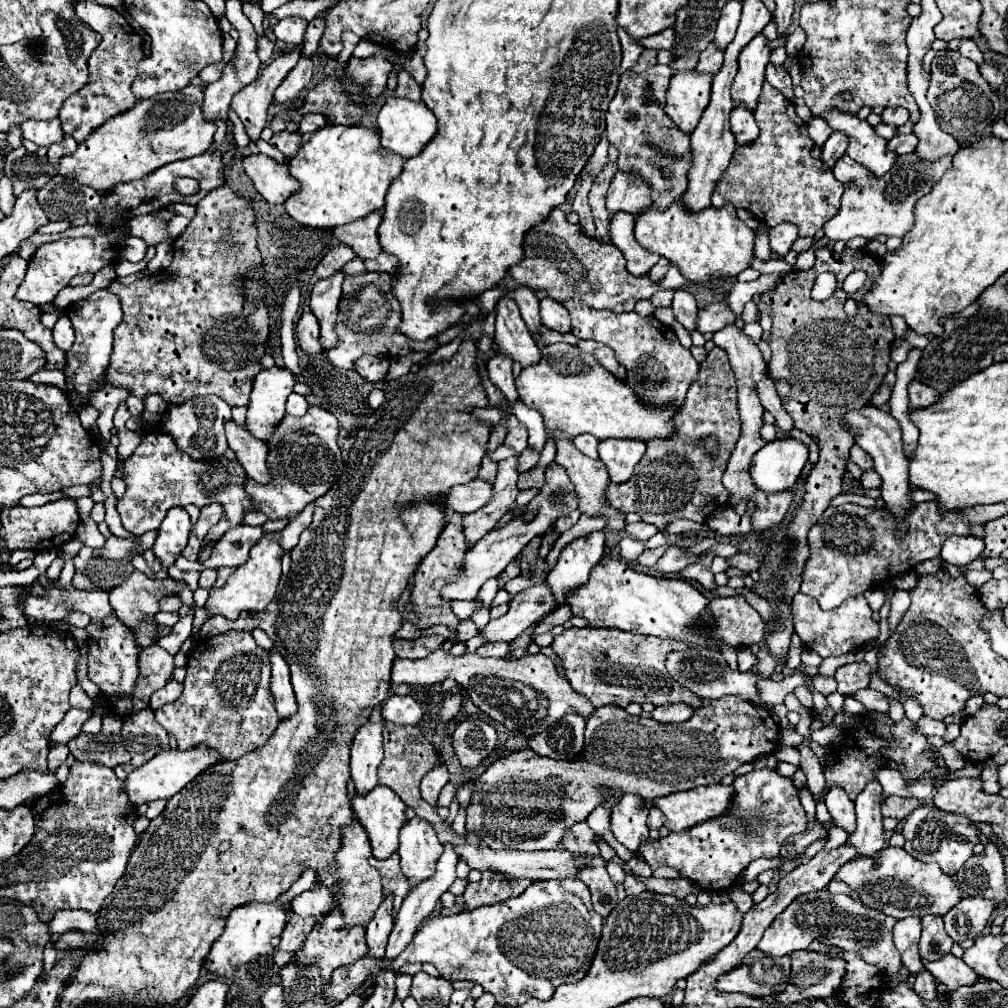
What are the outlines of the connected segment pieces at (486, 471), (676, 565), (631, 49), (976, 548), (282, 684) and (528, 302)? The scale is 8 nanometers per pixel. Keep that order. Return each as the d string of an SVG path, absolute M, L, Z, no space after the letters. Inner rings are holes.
M485 455L483 467L479 469L477 479L483 479L483 481L487 481L487 483L493 483L493 481L495 481L495 475L497 475L497 463L491 461L491 459Z
M671 545L671 547L661 555L661 559L653 565L653 571L655 571L655 575L677 573L677 571L681 571L683 567L687 567L689 563L695 563L695 561L697 561L697 557L687 557L681 547Z
M621 27L617 29L617 35L619 35L619 41L621 41L621 53L623 53L621 67L623 67L623 71L627 71L627 69L631 69L631 67L637 63L643 47L641 47L637 41L633 41L633 39L627 35L627 31L621 29Z
M951 535L941 549L941 557L951 565L967 565L983 553L983 539L973 535Z
M273 651L271 653L271 667L273 667L273 675L271 675L271 693L275 699L275 709L279 719L291 717L297 713L297 703L295 703L295 693L291 687L291 677L289 677L289 665L285 663L285 659Z
M519 285L513 291L513 299L521 311L521 317L531 333L531 337L537 341L539 339L539 327L541 327L541 317L539 317L539 301L533 295L533 291L525 285Z

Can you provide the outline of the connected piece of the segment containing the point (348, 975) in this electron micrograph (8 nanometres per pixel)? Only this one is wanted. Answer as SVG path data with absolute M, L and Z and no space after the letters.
M361 957L351 965L335 969L331 975L331 983L323 989L323 997L341 1003L345 997L351 995L351 991L361 987L367 981L367 977L375 977L377 971L381 971L381 967L383 967L383 959Z

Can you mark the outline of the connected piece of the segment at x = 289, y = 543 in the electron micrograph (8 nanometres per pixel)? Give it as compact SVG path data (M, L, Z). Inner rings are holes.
M311 503L305 511L301 511L301 515L297 515L295 519L291 519L289 525L279 533L279 541L285 547L285 551L291 551L297 545L299 535L303 533L303 529L309 527L311 517L313 517L313 507L315 507L315 503Z

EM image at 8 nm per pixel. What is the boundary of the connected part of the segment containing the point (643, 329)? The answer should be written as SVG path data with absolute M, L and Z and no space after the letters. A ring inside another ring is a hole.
M569 299L563 303L573 319L573 335L593 339L609 345L617 359L629 369L627 385L637 391L641 401L649 401L651 405L671 405L685 401L685 395L693 381L697 381L699 363L693 359L691 351L685 349L675 333L659 323L653 315L641 317L635 311L631 313L613 313L609 309L593 309L579 299ZM667 335L667 337L665 337ZM671 337L671 339L669 339Z

